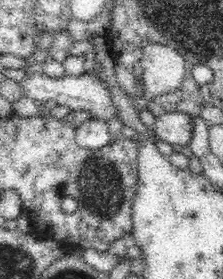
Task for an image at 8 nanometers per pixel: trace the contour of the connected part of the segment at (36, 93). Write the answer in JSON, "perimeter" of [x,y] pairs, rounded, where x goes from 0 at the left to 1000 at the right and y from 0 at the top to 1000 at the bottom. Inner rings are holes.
{"perimeter":[[[166,251],[121,262],[103,287],[90,290],[90,312],[103,337],[121,351],[139,351],[157,369],[211,366],[215,358],[247,358],[256,376],[300,380],[327,398],[395,401],[399,423],[426,430],[466,430],[489,437],[502,423],[525,423],[534,394],[507,376],[498,362],[498,337],[480,308],[399,269],[395,258],[363,265],[363,272],[300,272],[283,280],[220,280]]]}

